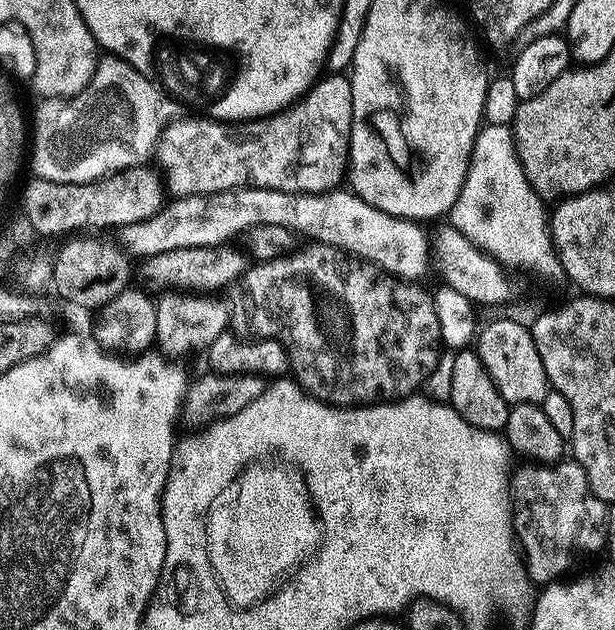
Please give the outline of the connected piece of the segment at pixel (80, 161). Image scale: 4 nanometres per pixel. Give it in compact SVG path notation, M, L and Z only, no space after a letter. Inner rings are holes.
M111 54L105 55L99 61L94 70L94 74L90 78L90 82L84 89L82 89L77 96L70 96L67 98L56 98L51 102L40 102L36 108L36 116L34 112L34 119L30 124L30 168L32 168L37 177L42 180L49 180L50 182L66 182L67 184L81 184L82 182L90 182L91 180L101 180L102 177L110 175L112 172L121 172L123 168L139 168L149 163L148 159L153 159L156 146L160 142L162 130L166 129L177 115L178 109L177 101L173 100L159 83L151 75L138 71L134 66L130 66L127 62L120 59L119 56Z

